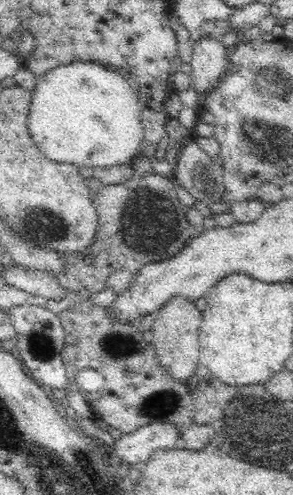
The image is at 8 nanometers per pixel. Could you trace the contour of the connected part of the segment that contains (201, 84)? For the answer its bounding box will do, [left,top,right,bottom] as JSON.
[189,28,229,97]

